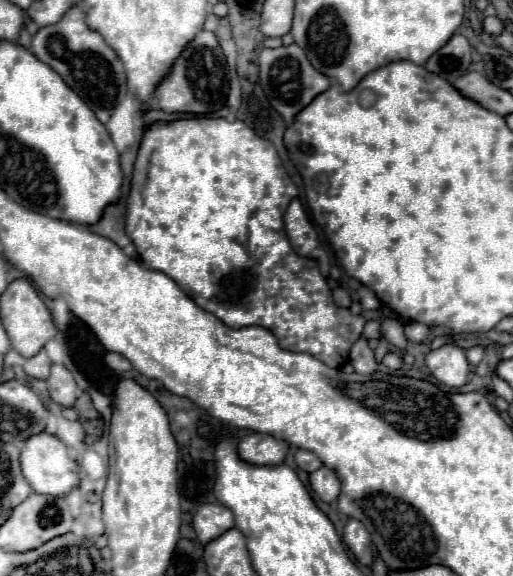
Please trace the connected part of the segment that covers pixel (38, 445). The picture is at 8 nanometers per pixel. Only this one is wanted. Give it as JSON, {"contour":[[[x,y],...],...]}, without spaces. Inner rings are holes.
{"contour":[[[40,432],[40,436],[30,436],[28,440],[24,440],[24,448],[20,452],[20,468],[22,468],[22,474],[28,480],[28,484],[38,494],[66,496],[80,480],[78,464],[68,454],[68,446],[60,438],[56,438],[48,432]]]}

